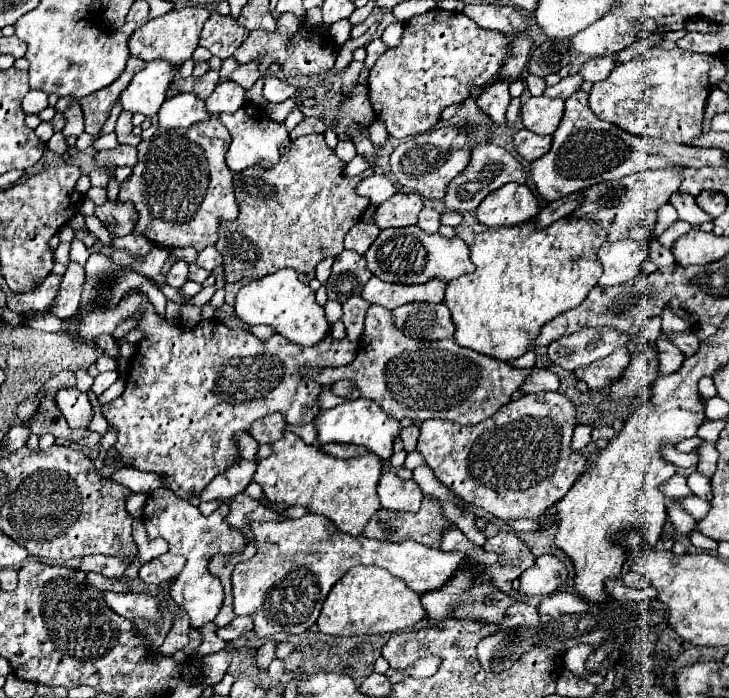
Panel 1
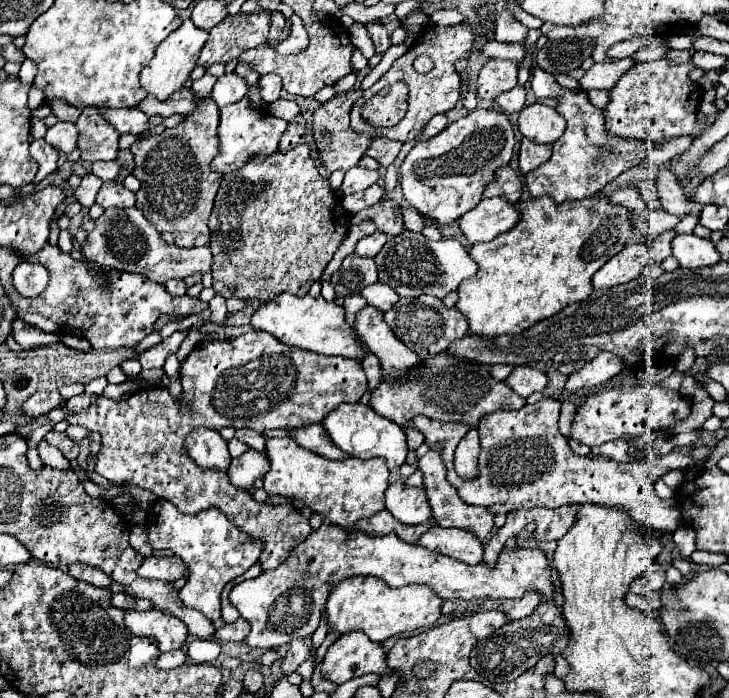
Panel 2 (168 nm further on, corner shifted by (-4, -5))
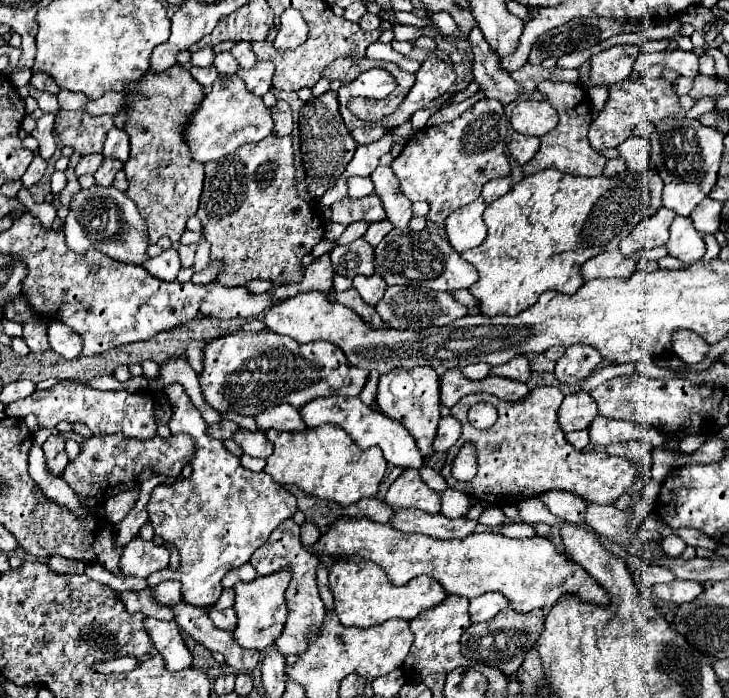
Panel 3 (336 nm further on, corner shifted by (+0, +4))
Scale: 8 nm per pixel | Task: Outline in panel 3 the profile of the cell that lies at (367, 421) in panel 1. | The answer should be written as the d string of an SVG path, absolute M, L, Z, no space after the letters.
M331 395L331 397L317 397L317 401L309 401L309 405L303 405L299 409L303 421L307 427L319 427L323 423L333 423L345 429L353 441L357 443L359 449L369 449L369 447L379 447L383 449L383 455L387 463L397 465L397 467L413 467L421 469L423 467L423 455L419 447L415 445L413 435L403 427L403 423L391 421L379 411L373 411L367 407L359 397L341 397L341 395Z

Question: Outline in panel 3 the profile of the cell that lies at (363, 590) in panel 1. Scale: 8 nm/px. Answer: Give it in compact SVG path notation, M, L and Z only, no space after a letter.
M349 557L349 559L335 561L335 565L329 569L329 587L335 597L335 613L341 625L361 627L361 629L381 625L389 619L411 621L421 611L439 605L447 597L445 589L441 589L441 585L433 581L433 577L419 575L407 585L397 587L385 577L381 569L377 569L377 565L367 563L361 557Z

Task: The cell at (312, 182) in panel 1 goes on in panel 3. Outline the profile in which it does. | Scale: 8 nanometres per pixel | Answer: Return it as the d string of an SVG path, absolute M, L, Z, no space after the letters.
M269 135L259 143L241 145L219 161L205 163L205 183L201 193L201 205L197 219L203 225L203 233L211 243L211 257L225 261L225 271L219 275L219 283L225 287L247 285L253 279L271 279L277 283L299 283L303 279L301 257L311 253L325 235L325 219L319 207L309 209L309 201L297 197L293 185L293 147L291 137Z

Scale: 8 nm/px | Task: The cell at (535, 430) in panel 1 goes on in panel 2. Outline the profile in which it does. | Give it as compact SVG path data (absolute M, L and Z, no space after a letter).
M543 398L537 404L527 404L519 410L497 410L485 416L479 428L479 476L473 480L463 480L453 468L453 452L471 426L463 422L443 424L425 416L417 416L413 422L417 430L423 432L429 448L441 446L447 480L457 488L459 496L467 504L485 506L491 514L595 502L621 506L633 514L635 522L661 532L671 534L685 526L681 510L677 510L677 500L661 500L653 490L653 482L667 470L691 466L693 460L687 454L673 450L659 458L647 454L643 460L621 464L603 456L579 456L569 448L569 440L559 432L559 406L559 400Z

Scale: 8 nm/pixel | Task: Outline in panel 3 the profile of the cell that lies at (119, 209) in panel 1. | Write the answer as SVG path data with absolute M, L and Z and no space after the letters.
M105 157L103 159L103 165L99 167L99 171L95 173L95 183L101 185L101 187L109 187L117 175L117 171L123 169L123 163L119 159L111 159L111 157Z

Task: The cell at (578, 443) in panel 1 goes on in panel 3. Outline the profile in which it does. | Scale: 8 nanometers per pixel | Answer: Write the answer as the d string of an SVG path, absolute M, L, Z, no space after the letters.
M575 431L575 433L567 433L565 435L567 441L577 449L577 451L583 451L587 445L589 445L589 433L587 431Z

